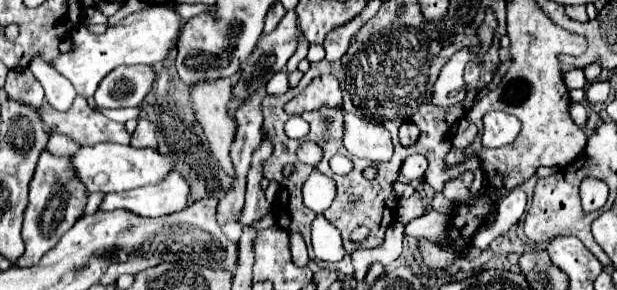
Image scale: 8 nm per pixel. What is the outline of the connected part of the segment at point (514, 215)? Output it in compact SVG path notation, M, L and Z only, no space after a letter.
M514 187L500 199L496 221L492 225L488 225L486 231L480 231L478 235L474 235L472 245L486 249L498 235L504 235L520 221L524 209L526 209L526 193L522 187Z

